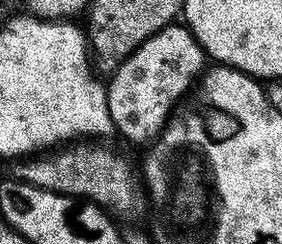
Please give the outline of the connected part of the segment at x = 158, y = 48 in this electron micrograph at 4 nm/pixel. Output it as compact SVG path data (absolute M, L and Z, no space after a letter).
M183 23L167 24L158 34L146 38L146 42L142 42L142 46L131 52L111 73L112 81L107 81L108 109L113 129L136 144L147 145L155 141L168 117L201 79L206 68L204 60L204 49Z

